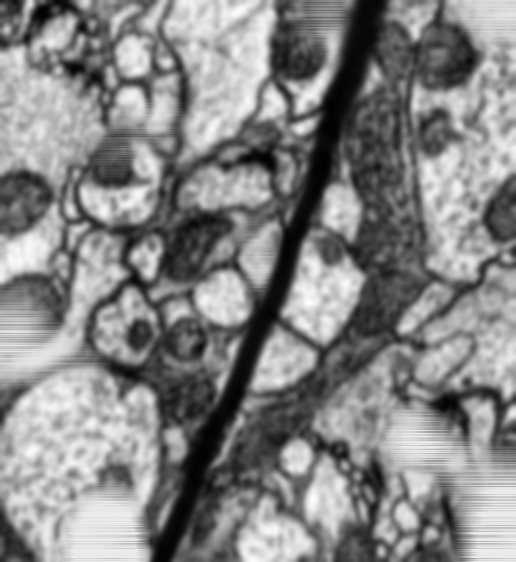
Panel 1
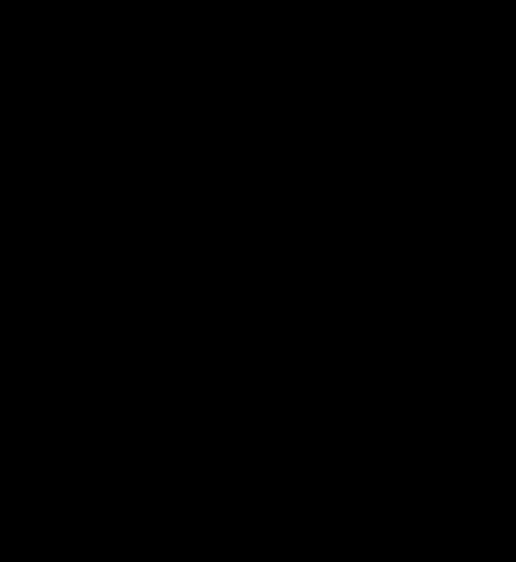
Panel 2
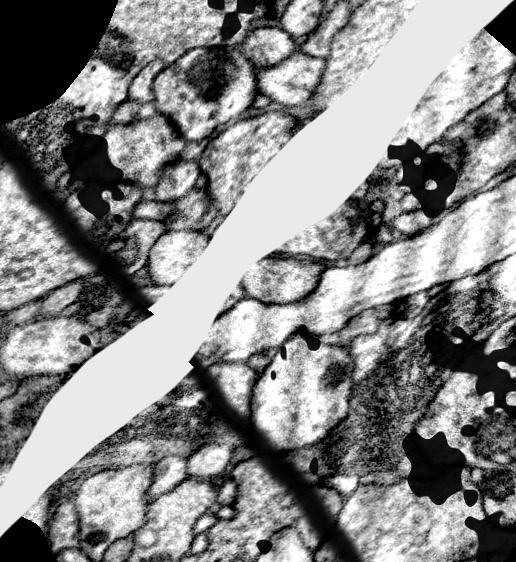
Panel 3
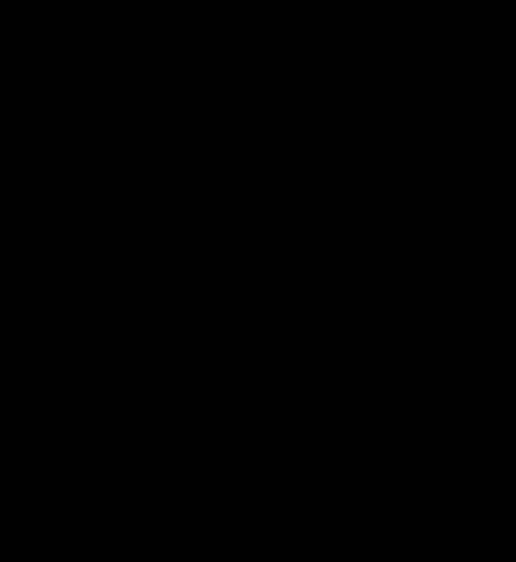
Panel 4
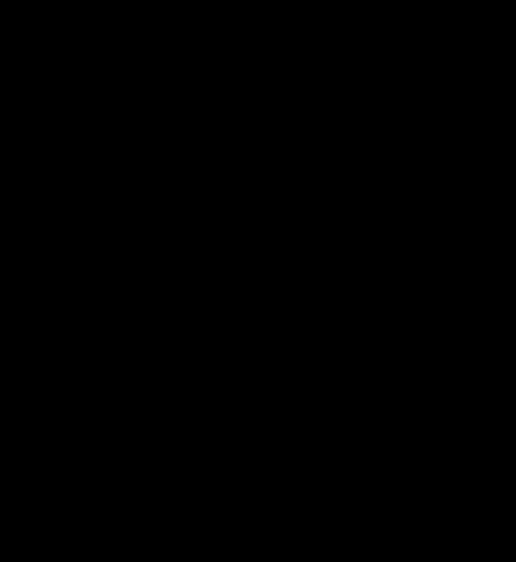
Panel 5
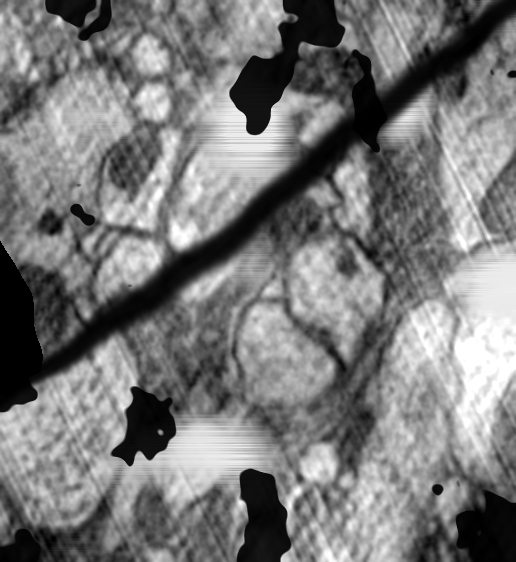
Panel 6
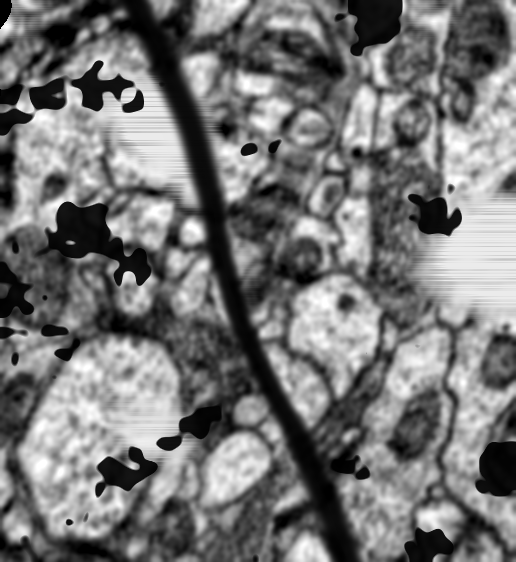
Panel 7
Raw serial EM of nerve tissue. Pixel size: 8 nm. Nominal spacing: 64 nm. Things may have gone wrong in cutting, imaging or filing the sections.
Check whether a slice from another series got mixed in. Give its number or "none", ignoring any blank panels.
none

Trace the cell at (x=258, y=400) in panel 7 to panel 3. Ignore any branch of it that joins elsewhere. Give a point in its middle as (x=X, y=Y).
(x=100, y=318)

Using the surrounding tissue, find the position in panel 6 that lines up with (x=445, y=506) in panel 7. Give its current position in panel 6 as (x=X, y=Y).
(x=464, y=488)

